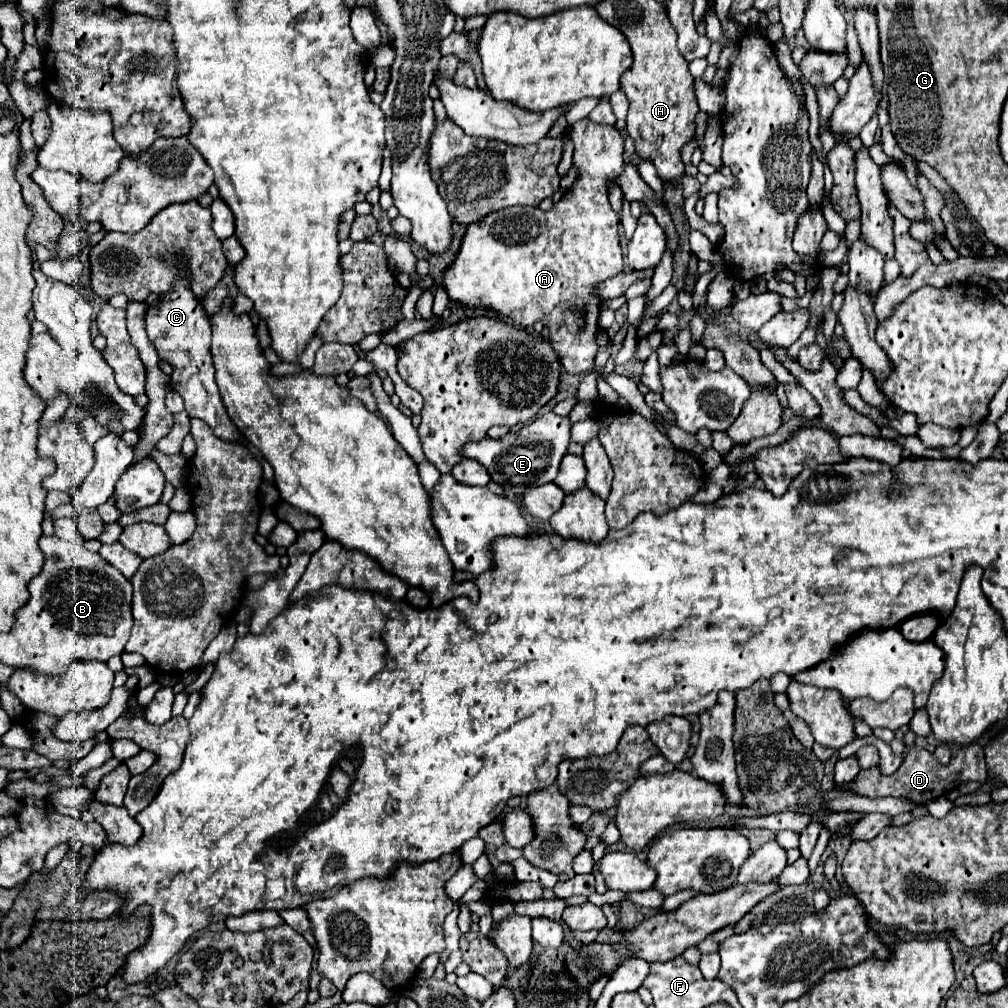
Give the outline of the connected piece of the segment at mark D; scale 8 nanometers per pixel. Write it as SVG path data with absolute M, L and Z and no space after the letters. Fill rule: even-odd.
M968 744L964 748L956 748L952 752L952 760L948 766L942 766L936 762L936 758L924 750L924 748L918 748L914 746L902 766L890 774L890 776L884 776L880 772L880 768L870 768L870 770L860 770L860 774L856 776L856 780L852 780L850 784L846 786L836 786L836 788L844 788L848 792L854 792L858 796L866 796L866 798L882 798L882 796L894 796L894 798L904 798L912 804L928 804L940 796L944 796L946 792L950 792L952 788L956 788L958 784L964 784L964 782L980 782L984 784L988 780L988 768L986 768L986 762L984 762L984 752L978 744Z

